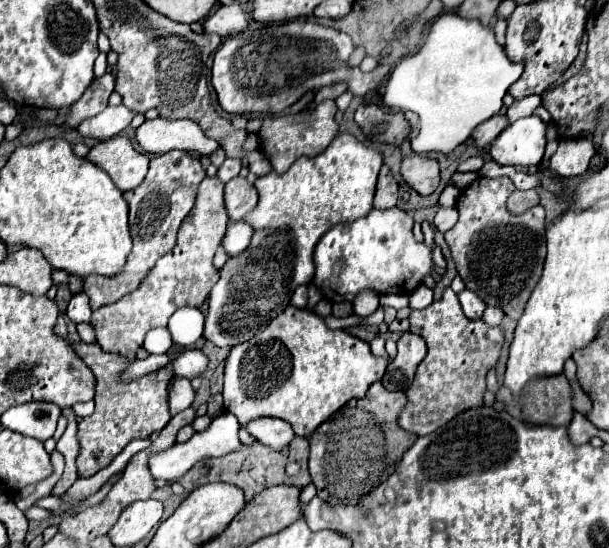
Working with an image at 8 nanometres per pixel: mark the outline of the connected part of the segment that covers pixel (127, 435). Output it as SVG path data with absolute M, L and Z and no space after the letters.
M69 341L73 351L83 359L83 363L93 371L97 379L95 387L95 411L91 417L85 417L79 421L79 431L77 431L77 441L79 441L79 455L77 455L77 469L79 477L93 477L99 469L107 467L119 453L121 449L133 441L133 439L147 439L151 433L161 431L169 419L169 397L167 397L167 387L169 381L173 379L173 367L167 365L151 375L145 375L135 381L121 381L121 373L131 365L129 359L107 353L103 351L97 343L73 343Z

